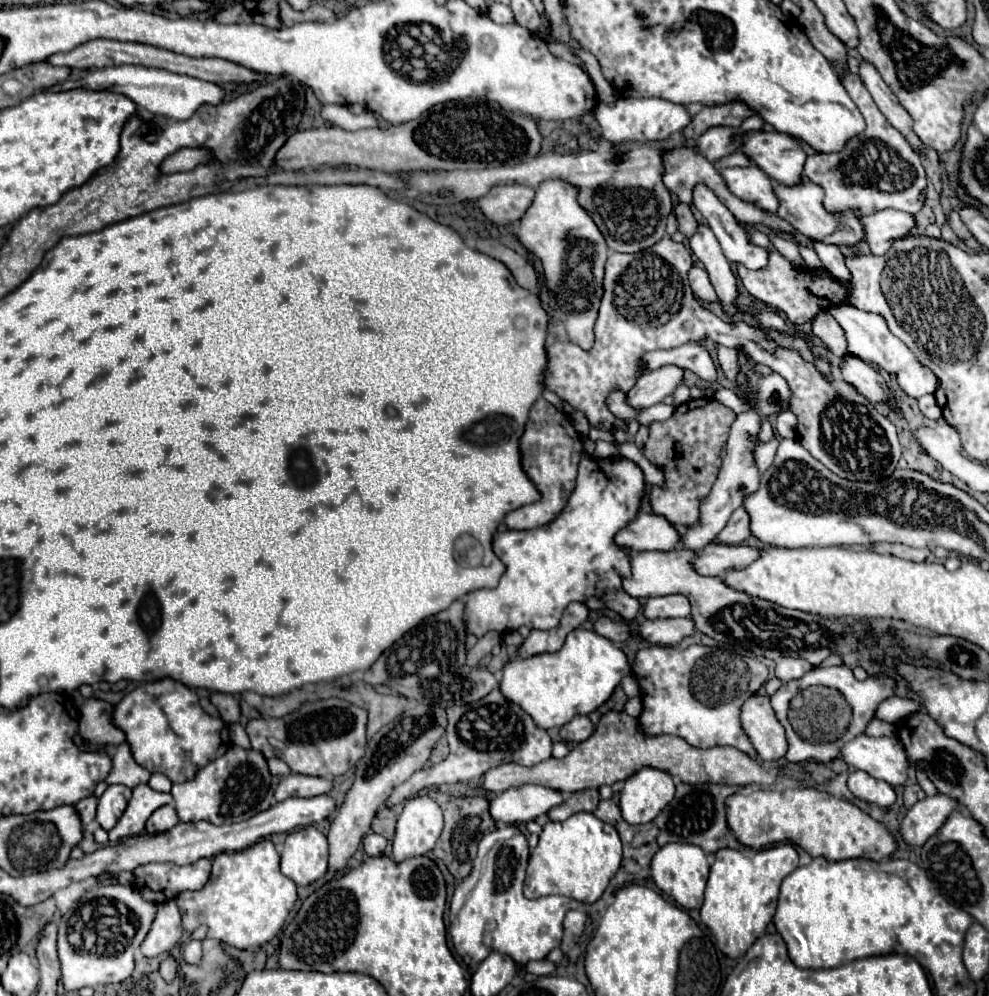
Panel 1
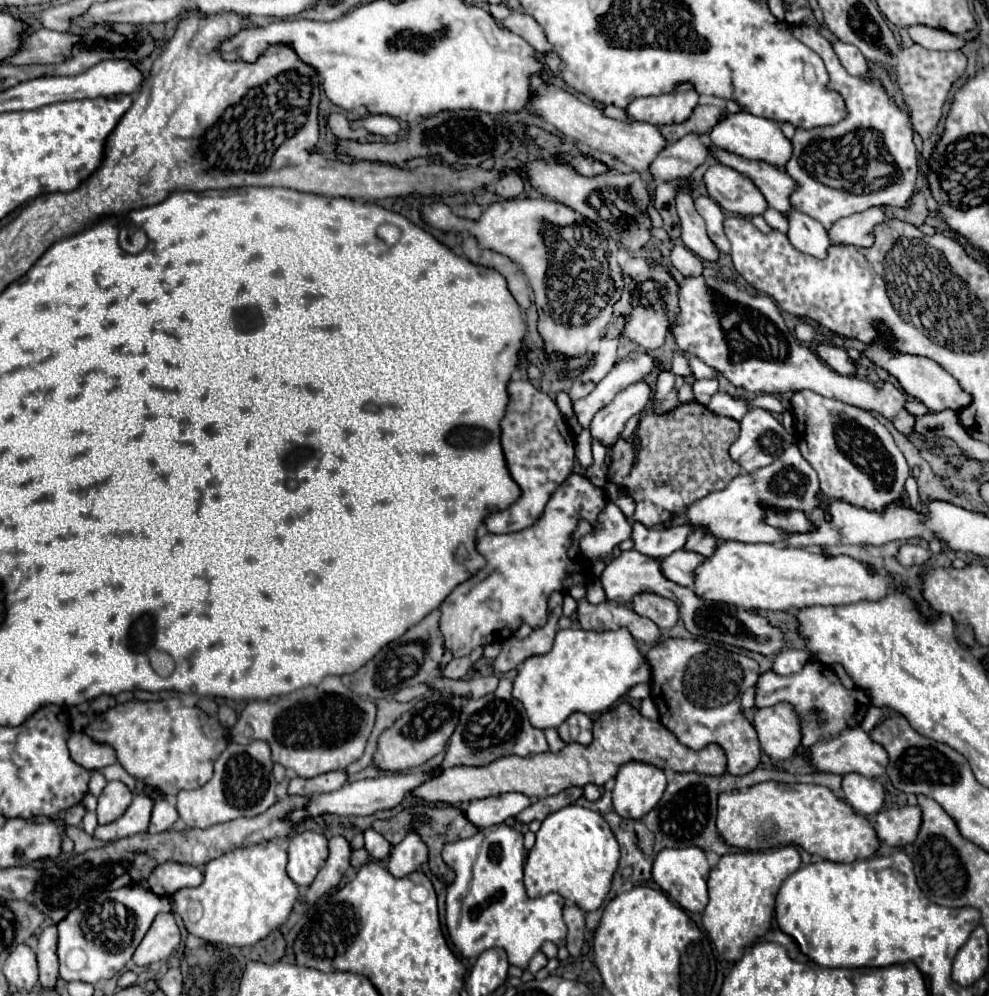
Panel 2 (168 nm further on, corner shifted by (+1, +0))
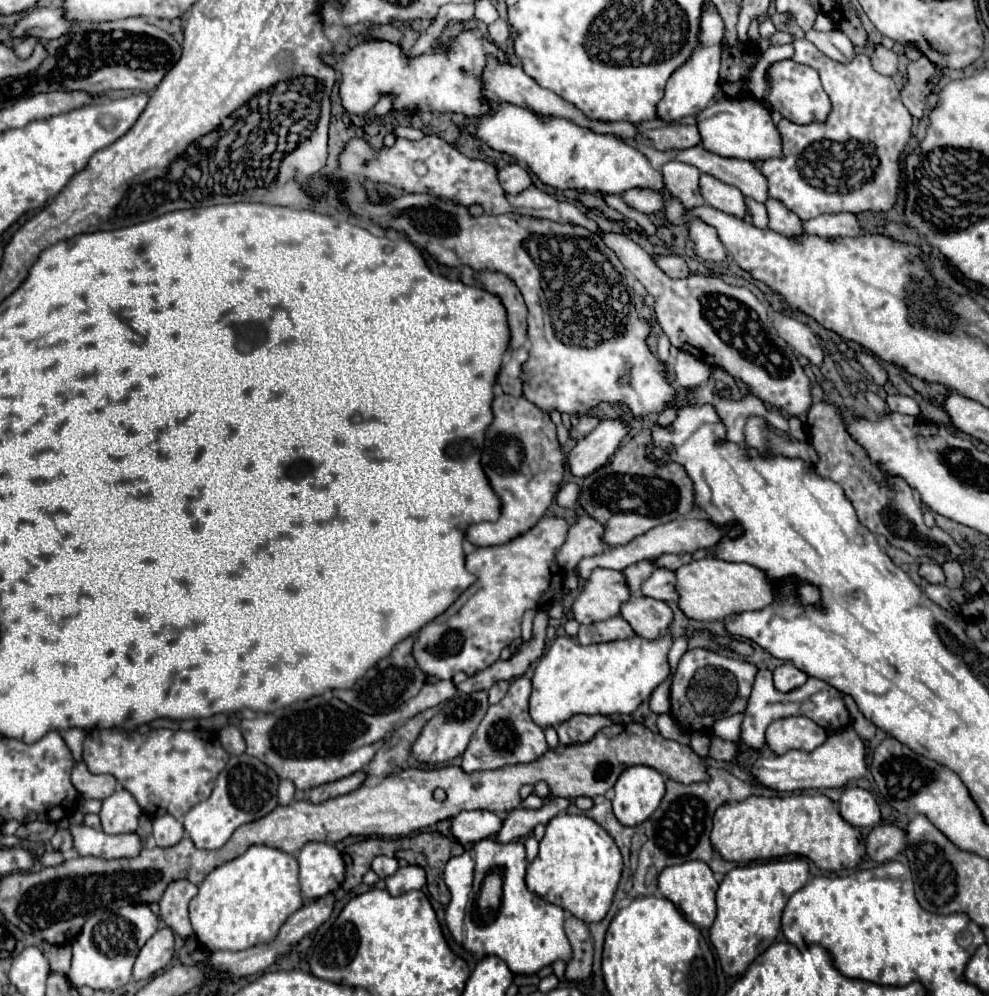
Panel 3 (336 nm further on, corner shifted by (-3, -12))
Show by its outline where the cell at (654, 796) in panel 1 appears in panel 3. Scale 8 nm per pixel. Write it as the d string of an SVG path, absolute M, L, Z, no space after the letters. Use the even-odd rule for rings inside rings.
M644 765L626 768L614 784L614 814L624 826L642 824L660 804L666 792L663 775Z

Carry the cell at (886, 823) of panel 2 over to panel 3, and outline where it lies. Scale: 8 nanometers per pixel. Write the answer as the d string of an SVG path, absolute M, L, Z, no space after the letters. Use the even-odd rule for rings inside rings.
M878 824L866 836L866 858L878 864L894 860L894 856L904 850L904 842L904 830L894 824Z

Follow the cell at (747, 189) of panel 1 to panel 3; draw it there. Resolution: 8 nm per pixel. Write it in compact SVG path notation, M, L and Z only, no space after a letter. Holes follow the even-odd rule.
M710 174L700 176L700 194L704 202L716 210L732 214L736 218L746 216L746 204L744 204L742 192L730 184L720 182Z

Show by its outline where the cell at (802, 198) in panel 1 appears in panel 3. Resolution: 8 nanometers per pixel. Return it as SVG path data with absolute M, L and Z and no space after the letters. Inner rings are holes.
M692 146L676 154L676 160L696 166L700 172L710 174L724 184L736 186L744 196L750 196L758 202L766 202L768 198L768 182L762 172L748 160L724 158L704 150L702 146Z

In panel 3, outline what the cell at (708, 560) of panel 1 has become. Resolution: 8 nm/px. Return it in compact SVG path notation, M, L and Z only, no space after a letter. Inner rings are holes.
M656 568L652 572L652 576L648 580L644 580L640 592L648 598L654 598L654 600L662 600L662 602L670 602L670 600L678 600L678 594L676 594L676 588L674 588L674 582L676 582L676 576L674 572L670 570L664 570L664 568Z

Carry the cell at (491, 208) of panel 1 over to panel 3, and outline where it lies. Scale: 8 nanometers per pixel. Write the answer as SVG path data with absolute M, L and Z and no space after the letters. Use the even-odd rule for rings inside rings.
M508 164L508 166L500 168L498 180L508 194L520 194L522 190L526 190L532 184L530 174L520 164Z

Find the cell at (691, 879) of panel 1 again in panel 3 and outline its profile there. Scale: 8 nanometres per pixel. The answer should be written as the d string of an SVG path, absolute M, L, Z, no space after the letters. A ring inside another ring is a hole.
M690 860L684 864L676 864L676 866L668 866L662 870L662 874L658 876L658 888L664 894L664 898L668 898L682 914L688 922L700 926L700 928L710 928L714 918L716 918L716 890L718 890L718 882L714 880L712 870L708 868L708 864L700 862L700 860Z

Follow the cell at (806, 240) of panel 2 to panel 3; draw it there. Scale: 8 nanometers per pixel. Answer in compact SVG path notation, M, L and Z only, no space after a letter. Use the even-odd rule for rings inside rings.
M768 198L766 210L768 210L768 228L770 230L776 230L784 236L800 236L804 232L800 218L794 212L790 212L788 208L784 208L784 204L780 204L778 200Z

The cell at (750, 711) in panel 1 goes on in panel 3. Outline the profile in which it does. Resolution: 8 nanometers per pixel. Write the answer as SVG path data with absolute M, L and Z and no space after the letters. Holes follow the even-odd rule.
M790 716L776 720L766 730L766 744L772 752L784 754L788 750L812 752L826 740L826 730L804 716Z

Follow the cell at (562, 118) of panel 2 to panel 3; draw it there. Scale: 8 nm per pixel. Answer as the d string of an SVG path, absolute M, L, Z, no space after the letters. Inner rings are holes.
M486 56L486 66L484 66L484 72L482 72L482 84L484 84L484 92L486 96L490 98L498 98L498 100L504 100L504 102L510 102L510 104L516 104L516 106L522 106L522 108L528 108L528 110L534 110L534 112L540 112L540 114L550 114L550 116L560 116L560 118L568 118L584 128L590 128L594 132L608 132L608 134L620 134L628 140L634 138L636 134L636 126L634 124L628 124L628 122L594 122L594 120L588 120L580 110L576 110L570 102L562 100L560 96L556 96L552 90L546 90L542 86L538 86L524 70L522 66L518 64L512 64L512 62L502 62L494 56Z

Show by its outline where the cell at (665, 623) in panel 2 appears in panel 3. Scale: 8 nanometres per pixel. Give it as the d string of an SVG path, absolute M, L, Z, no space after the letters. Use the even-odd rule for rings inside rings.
M632 594L620 608L620 616L642 638L658 638L672 622L672 610L666 602Z

